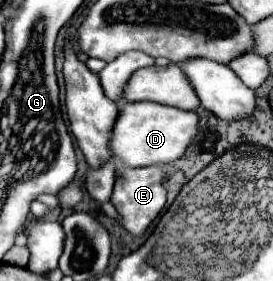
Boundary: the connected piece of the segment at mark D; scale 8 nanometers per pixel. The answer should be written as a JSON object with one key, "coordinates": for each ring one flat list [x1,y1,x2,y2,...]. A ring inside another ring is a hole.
{"coordinates":[[132,102,120,108,120,116,112,130,110,150,112,156,120,158,126,166,152,166,152,164,170,164,184,156,186,148,194,142,198,134,200,116,198,112,184,112,172,106,156,102]]}

